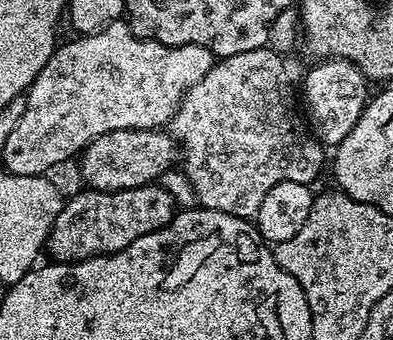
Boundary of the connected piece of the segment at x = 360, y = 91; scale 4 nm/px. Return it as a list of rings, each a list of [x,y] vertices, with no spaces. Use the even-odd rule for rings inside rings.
[[[328,58],[311,68],[303,79],[303,109],[305,121],[313,136],[327,147],[335,147],[351,133],[351,128],[358,122],[359,115],[369,102],[366,77],[357,65],[341,58]]]

